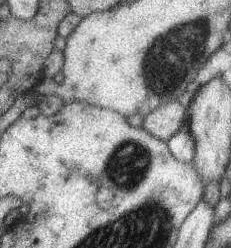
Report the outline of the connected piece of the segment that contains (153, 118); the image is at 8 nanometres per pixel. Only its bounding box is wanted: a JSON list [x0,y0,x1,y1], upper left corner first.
[142,101,188,142]

